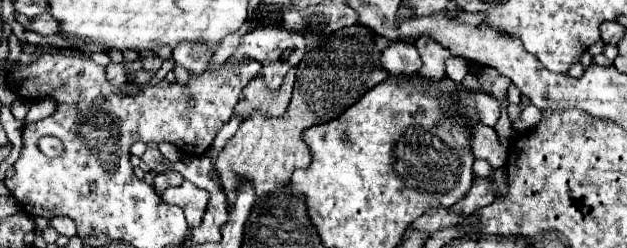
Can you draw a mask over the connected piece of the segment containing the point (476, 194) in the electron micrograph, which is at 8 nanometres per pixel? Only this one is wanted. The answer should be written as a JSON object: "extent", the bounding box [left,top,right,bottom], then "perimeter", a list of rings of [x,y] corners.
{"extent":[451,177,495,215],"perimeter":[[[475,177],[473,179],[473,187],[465,195],[465,199],[461,199],[461,203],[455,203],[451,207],[451,211],[459,211],[463,215],[471,215],[475,209],[493,203],[493,199],[495,199],[493,181],[489,177]]]}

